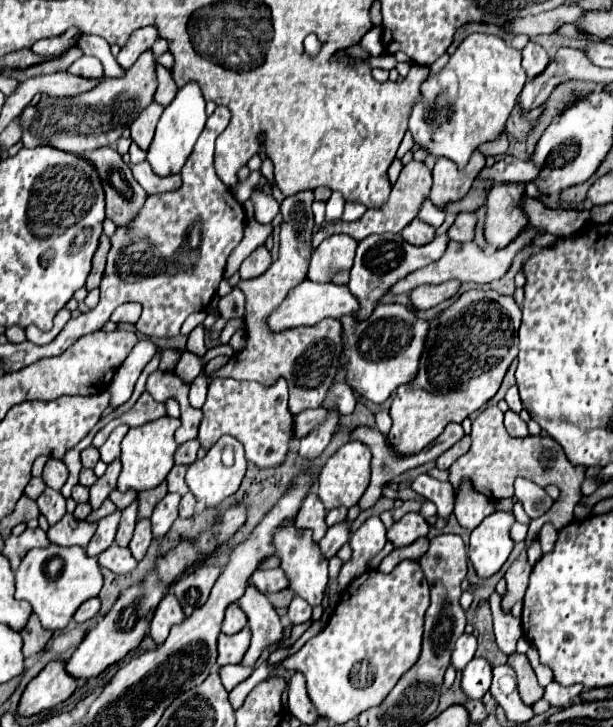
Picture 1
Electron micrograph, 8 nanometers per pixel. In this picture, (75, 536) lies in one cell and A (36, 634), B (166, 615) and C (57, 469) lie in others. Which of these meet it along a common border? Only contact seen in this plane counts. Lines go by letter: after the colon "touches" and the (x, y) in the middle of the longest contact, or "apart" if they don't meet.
A: apart
B: apart
C: apart

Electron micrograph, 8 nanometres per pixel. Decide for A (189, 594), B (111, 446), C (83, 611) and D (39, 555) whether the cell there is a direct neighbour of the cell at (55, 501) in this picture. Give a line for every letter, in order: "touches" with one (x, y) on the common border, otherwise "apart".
A: apart
B: apart
C: apart
D: apart

